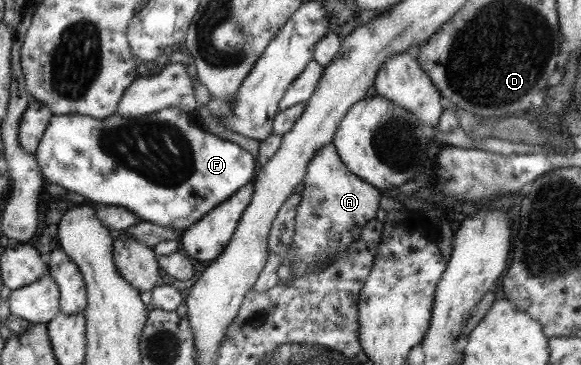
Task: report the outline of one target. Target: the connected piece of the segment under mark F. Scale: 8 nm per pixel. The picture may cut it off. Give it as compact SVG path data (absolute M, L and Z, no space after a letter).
M164 108L139 118L122 118L115 114L103 120L84 114L53 115L38 141L34 157L47 183L76 192L97 205L121 206L142 221L184 232L212 207L251 182L258 168L248 151L205 132L198 123L191 124L191 116L192 113L187 114L180 108Z

